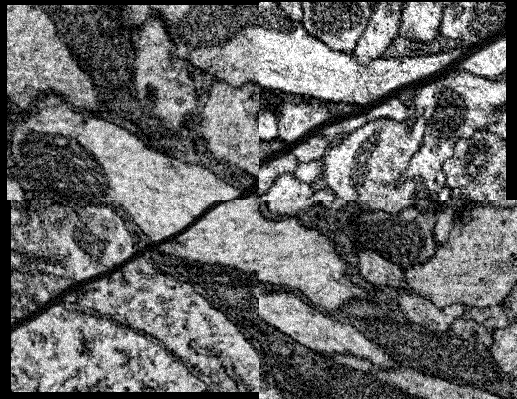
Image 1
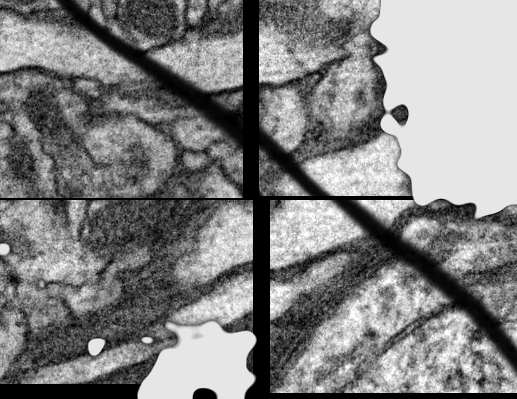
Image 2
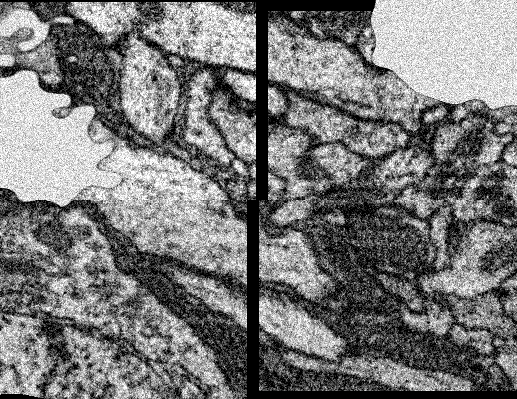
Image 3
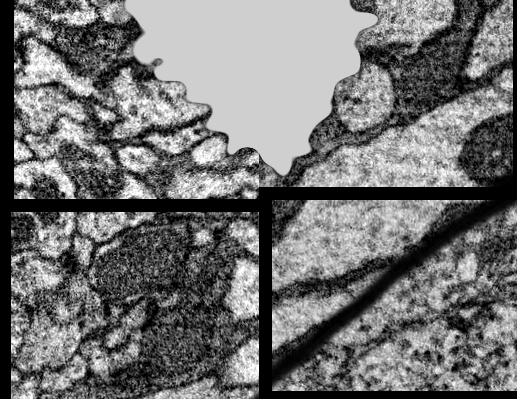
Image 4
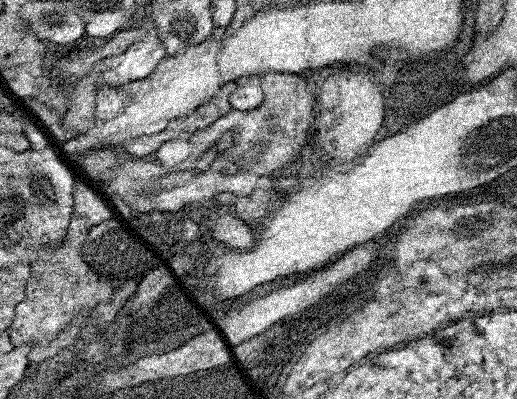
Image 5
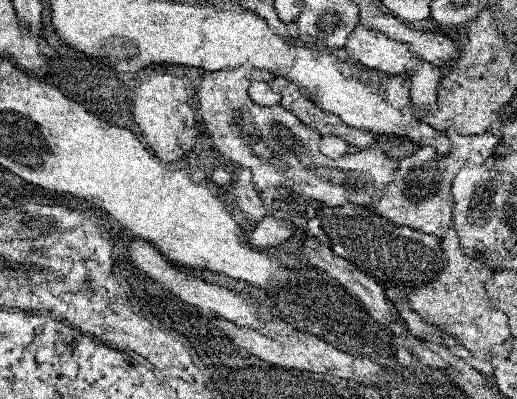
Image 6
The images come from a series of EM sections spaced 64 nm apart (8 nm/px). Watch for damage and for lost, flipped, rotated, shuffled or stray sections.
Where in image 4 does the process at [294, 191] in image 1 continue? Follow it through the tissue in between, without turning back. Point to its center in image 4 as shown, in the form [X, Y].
[246, 233]

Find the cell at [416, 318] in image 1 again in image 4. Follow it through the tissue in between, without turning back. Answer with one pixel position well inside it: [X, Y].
[101, 364]

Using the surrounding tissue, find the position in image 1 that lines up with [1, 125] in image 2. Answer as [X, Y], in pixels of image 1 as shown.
[491, 127]

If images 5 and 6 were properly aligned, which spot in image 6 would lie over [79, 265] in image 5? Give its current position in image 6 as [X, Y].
[445, 273]

